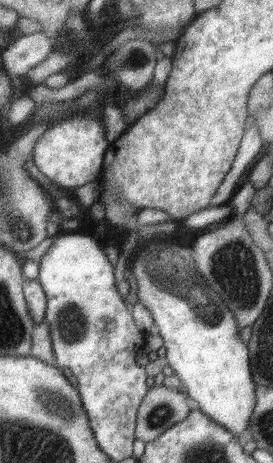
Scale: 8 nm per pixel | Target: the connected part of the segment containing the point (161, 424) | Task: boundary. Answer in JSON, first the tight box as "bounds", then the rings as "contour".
{"bounds":[137,385,194,443],"contour":[[[157,385],[139,407],[137,437],[146,443],[187,418],[194,402],[185,390]]]}

